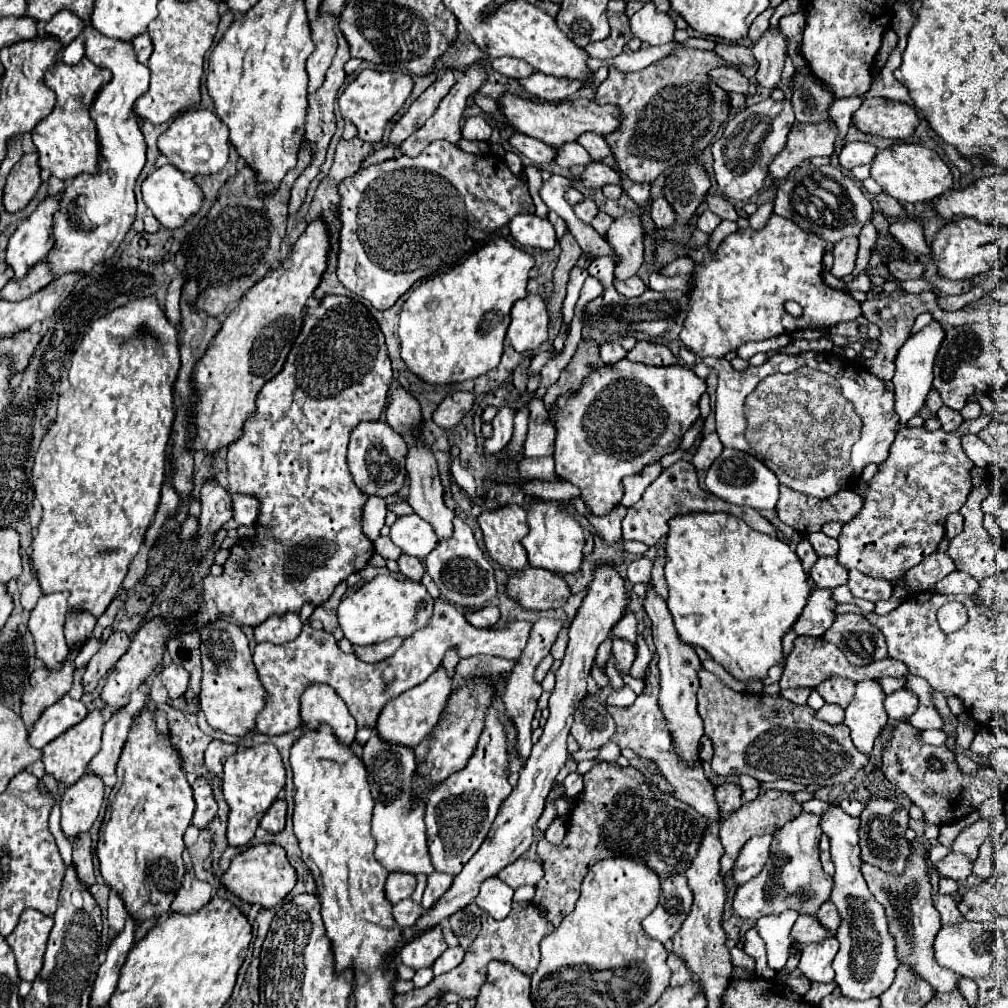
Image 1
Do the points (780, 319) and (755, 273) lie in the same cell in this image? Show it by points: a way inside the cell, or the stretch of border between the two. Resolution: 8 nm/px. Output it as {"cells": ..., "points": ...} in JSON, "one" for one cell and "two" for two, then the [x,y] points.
{"cells":"one","points":[[775,311],[757,296]]}

